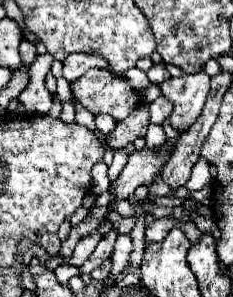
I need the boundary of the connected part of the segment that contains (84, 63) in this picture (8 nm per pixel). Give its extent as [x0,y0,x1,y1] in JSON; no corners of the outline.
[64,54,108,82]

